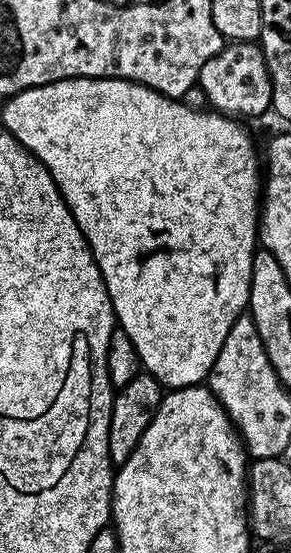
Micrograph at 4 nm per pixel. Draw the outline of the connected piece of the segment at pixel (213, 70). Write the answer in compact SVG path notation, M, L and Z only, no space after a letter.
M255 42L224 45L217 56L203 65L197 84L205 90L212 111L248 120L271 110L271 77L267 74L267 61L262 49Z

